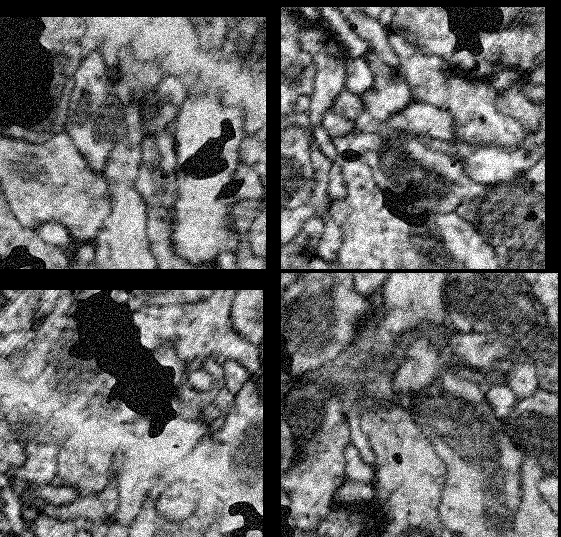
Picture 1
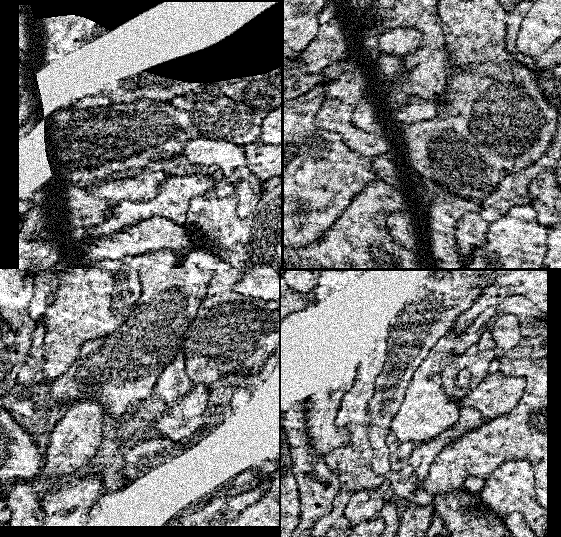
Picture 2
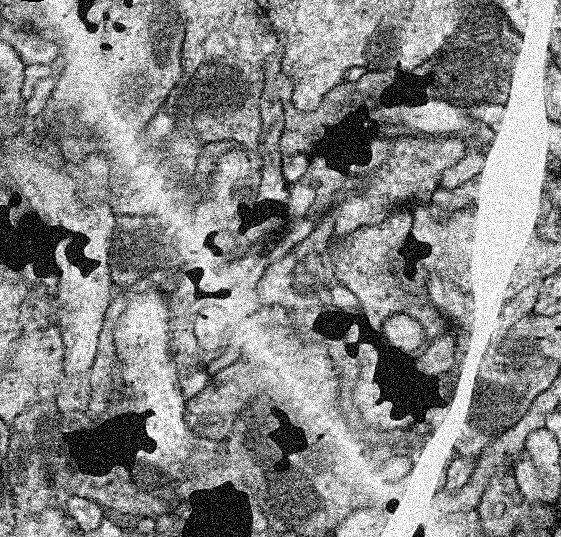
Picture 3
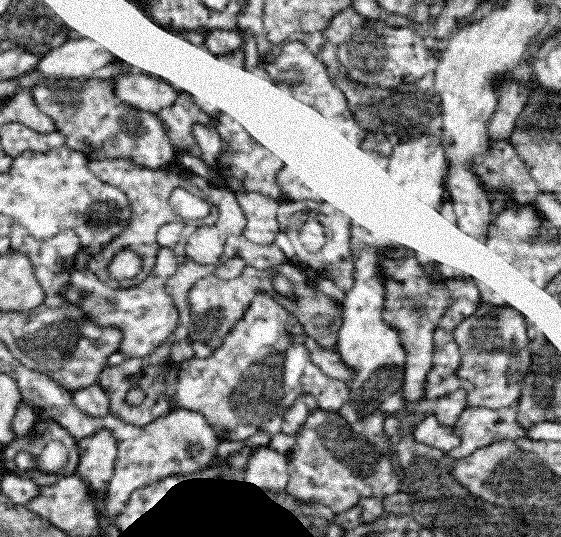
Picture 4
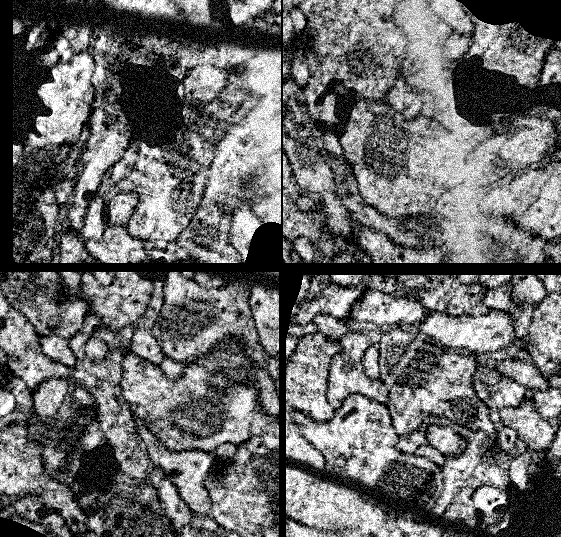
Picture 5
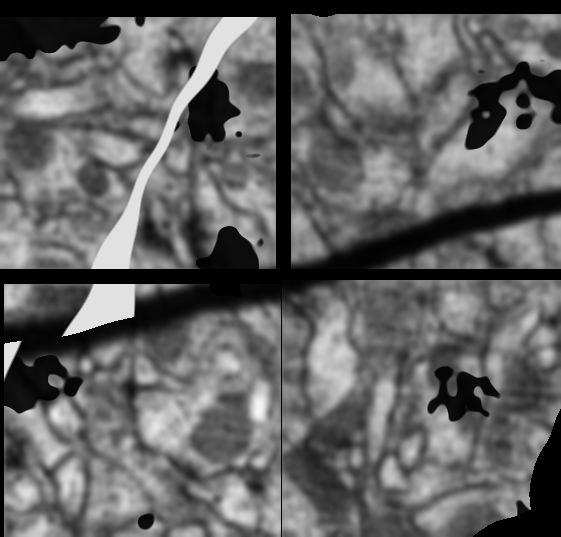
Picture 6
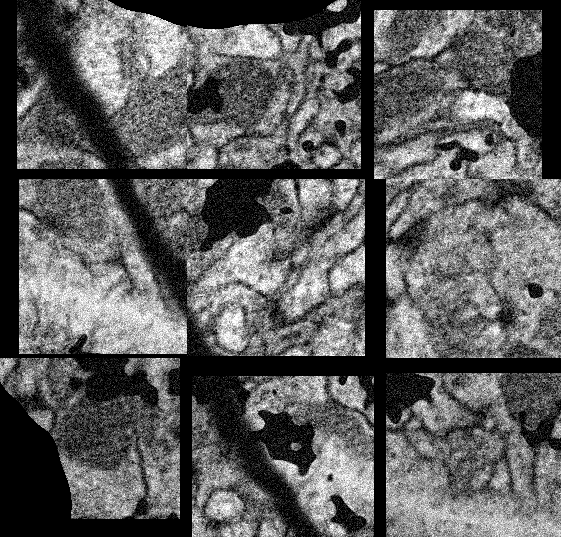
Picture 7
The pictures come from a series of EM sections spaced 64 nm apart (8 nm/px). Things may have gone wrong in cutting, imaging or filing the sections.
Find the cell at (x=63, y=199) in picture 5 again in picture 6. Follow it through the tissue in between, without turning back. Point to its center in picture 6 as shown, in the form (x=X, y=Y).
(x=356, y=454)

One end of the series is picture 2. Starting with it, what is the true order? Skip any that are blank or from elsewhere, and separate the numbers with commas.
2, 7, 1, 3, 4, 6, 5

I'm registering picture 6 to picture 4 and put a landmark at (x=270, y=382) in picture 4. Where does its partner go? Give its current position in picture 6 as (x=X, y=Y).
(x=234, y=417)

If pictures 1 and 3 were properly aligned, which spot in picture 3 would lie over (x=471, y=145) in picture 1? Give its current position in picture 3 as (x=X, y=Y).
(x=418, y=136)

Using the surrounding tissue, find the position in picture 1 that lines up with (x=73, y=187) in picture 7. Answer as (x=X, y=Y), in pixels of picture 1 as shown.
(x=315, y=334)

